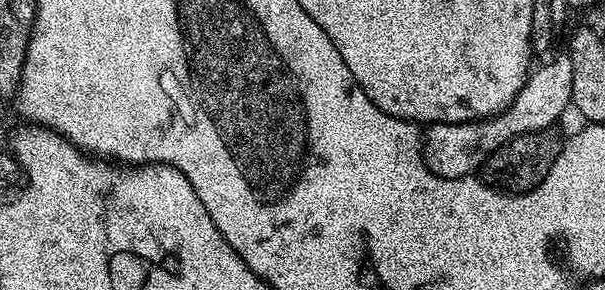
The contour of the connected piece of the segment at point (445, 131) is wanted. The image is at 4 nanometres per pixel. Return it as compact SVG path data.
M553 54L540 68L528 76L524 83L524 88L516 95L512 104L504 111L492 115L488 119L481 119L471 123L434 123L427 128L426 142L424 145L424 164L429 167L438 177L447 179L461 179L467 175L475 176L477 172L487 163L488 158L502 145L506 145L514 137L525 135L531 131L546 131L557 126L556 122L564 115L564 110L569 110L572 102L572 90L574 89L574 65L572 64L571 54L564 55Z

